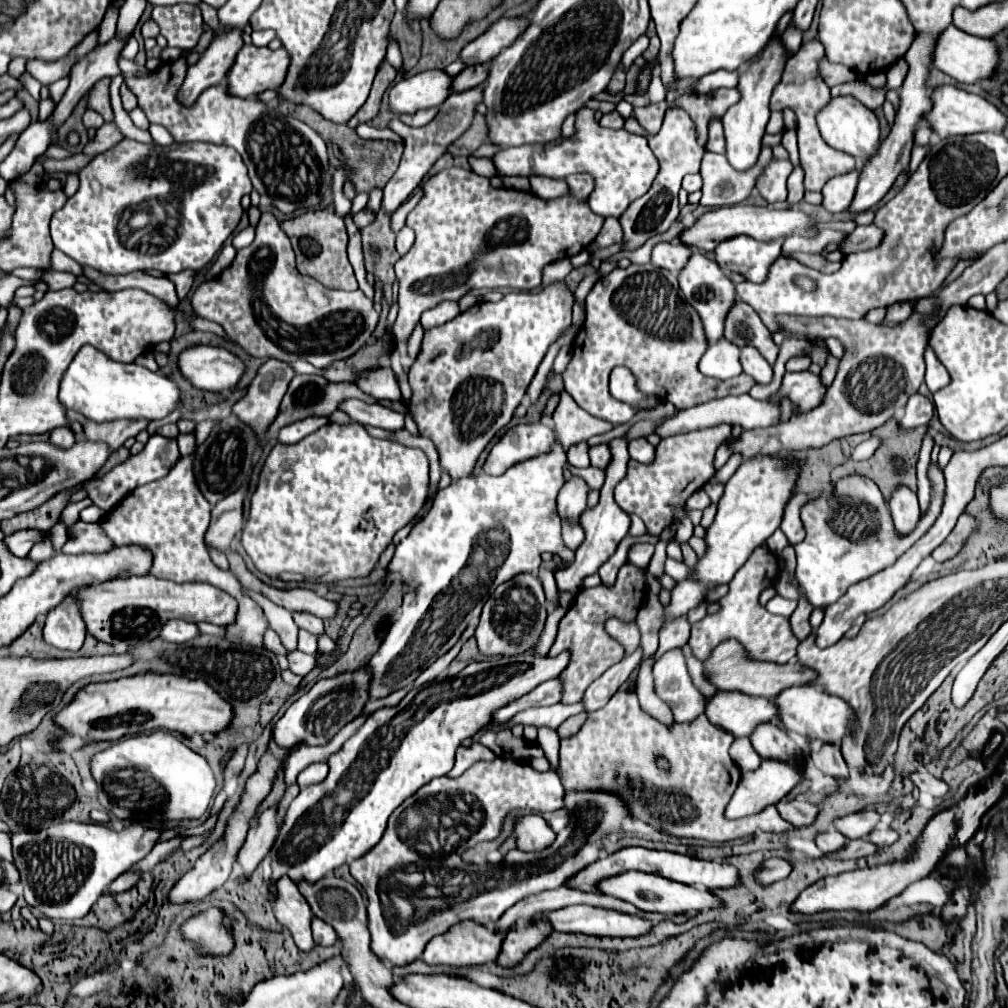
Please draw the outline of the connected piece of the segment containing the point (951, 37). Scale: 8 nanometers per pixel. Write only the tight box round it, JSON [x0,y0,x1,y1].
[934,26,1000,84]

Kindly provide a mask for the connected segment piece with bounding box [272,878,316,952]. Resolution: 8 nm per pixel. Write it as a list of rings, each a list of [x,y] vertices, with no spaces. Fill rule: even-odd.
[[[278,880],[278,898],[272,900],[272,906],[278,922],[292,932],[296,946],[304,952],[310,952],[316,946],[310,926],[314,914],[292,880]]]

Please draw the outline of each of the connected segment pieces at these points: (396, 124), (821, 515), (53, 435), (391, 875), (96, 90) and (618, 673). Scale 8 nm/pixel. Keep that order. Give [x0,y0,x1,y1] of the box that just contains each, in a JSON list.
[[382,88,482,214],[796,466,944,610],[50,428,76,450],[350,758,630,966],[88,80,112,122],[582,648,642,712]]

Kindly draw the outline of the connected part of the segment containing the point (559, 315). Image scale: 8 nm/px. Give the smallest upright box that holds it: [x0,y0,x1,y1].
[408,280,574,480]

